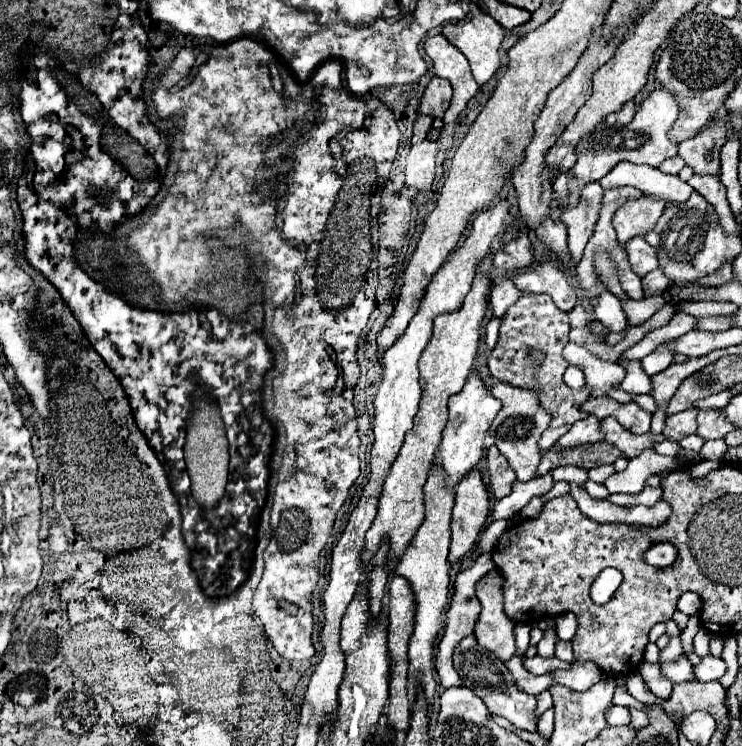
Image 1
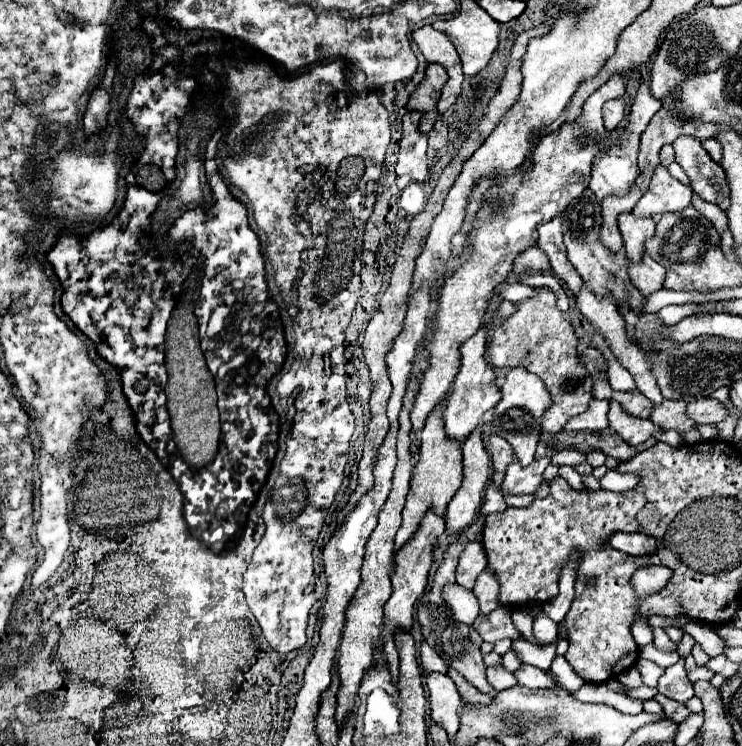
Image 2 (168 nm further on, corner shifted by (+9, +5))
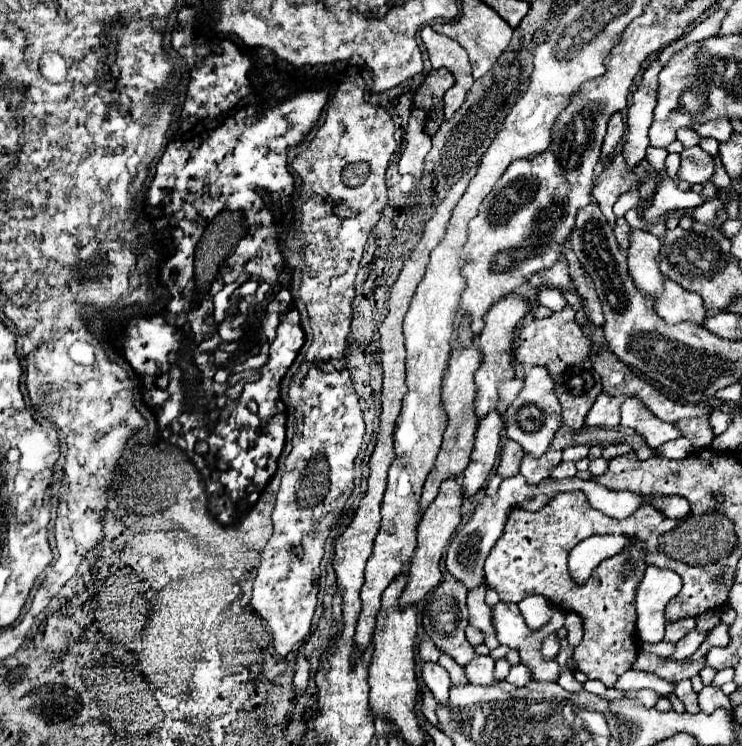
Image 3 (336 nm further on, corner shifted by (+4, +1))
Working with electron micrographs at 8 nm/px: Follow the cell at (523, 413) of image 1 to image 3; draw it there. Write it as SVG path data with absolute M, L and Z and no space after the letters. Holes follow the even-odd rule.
M533 367L525 375L523 391L505 413L505 433L509 439L517 441L525 453L541 457L549 449L553 435L559 427L561 427L561 405L555 395L555 383L545 367Z

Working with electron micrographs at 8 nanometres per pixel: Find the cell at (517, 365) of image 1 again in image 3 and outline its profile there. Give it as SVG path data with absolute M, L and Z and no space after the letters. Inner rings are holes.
M567 309L553 313L547 319L535 319L531 325L523 325L519 333L519 345L515 349L515 359L521 365L543 365L555 379L555 393L563 407L563 423L571 429L581 429L589 409L593 407L597 395L601 393L601 377L595 373L591 359L591 341L585 337L581 325L575 321L575 311Z

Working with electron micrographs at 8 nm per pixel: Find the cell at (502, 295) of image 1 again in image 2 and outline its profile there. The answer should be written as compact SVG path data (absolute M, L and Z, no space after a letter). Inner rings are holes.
M506 281L506 283L500 287L498 293L500 293L502 299L516 303L516 301L522 301L522 299L532 297L532 293L536 293L536 291L534 291L534 287L528 287L528 285L524 287L524 285L520 285L518 281Z

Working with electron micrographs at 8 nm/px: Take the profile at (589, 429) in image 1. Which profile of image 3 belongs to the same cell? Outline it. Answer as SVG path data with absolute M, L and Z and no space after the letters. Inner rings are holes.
M601 393L595 405L591 407L591 411L587 413L585 425L587 427L617 427L621 421L621 405L625 399L627 395L611 397L611 395Z

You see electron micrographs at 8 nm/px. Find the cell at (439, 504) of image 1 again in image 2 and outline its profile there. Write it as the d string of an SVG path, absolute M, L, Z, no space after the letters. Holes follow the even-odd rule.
M440 403L434 411L432 417L426 421L424 429L420 431L420 453L418 453L418 463L414 467L414 475L410 481L410 493L406 497L406 505L402 511L402 527L396 533L394 541L394 551L400 551L420 529L420 521L428 511L434 511L438 517L444 517L446 505L454 497L456 489L460 487L460 477L462 477L462 457L460 457L460 445L452 445L448 437L444 437L444 429L440 425L440 413L444 409L444 403Z

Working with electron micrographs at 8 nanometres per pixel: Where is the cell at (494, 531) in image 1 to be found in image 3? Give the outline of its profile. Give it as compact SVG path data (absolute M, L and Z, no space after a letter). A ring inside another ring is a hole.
M445 575L443 581L423 599L421 603L421 613L423 613L423 627L427 631L427 635L433 639L433 643L449 653L459 665L467 665L475 651L473 647L469 645L469 641L465 639L465 627L469 625L467 621L467 605L465 605L465 599L467 599L467 589L453 577L453 575Z

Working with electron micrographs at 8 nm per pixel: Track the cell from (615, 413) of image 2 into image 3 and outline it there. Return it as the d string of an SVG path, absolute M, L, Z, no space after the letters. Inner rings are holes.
M629 397L621 407L621 425L635 429L639 435L645 437L647 445L657 449L659 445L681 437L683 433L677 429L675 423L661 421L653 417L653 413L643 405L641 399Z

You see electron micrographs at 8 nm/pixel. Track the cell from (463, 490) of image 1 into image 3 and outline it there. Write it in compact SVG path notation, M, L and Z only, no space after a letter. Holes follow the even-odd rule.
M491 411L483 421L479 421L471 461L463 471L463 493L467 499L481 489L489 471L495 465L499 453L501 429L503 429L503 419L497 411Z

